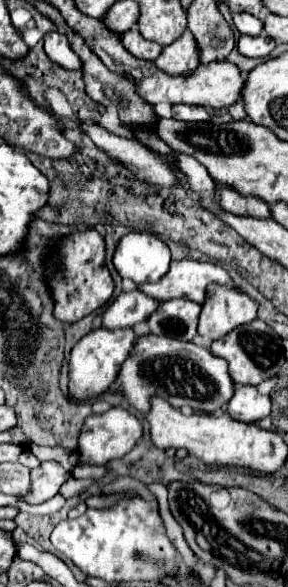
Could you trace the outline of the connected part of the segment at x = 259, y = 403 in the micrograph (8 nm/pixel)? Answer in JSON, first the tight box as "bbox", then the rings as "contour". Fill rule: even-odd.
{"bbox":[228,385,272,423],"contour":[[[242,385],[234,391],[234,397],[228,403],[228,413],[232,417],[246,417],[240,419],[244,423],[254,423],[270,415],[272,401],[270,395],[258,393],[254,385]]]}

